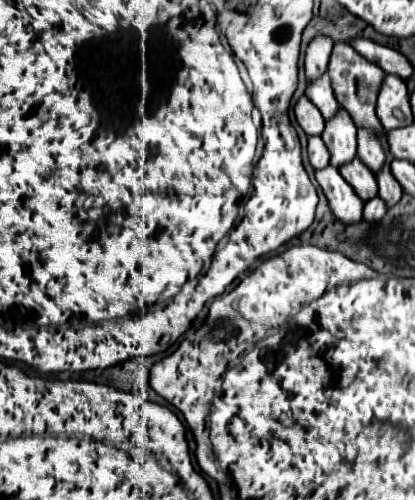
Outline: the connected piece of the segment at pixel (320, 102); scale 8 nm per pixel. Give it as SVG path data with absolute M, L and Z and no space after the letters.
M324 74L318 80L314 80L314 82L308 84L306 96L314 102L314 106L320 110L320 114L324 116L324 120L330 120L338 112L338 108L340 108L338 102L336 102L336 98L334 98L334 94L332 94L328 74Z

